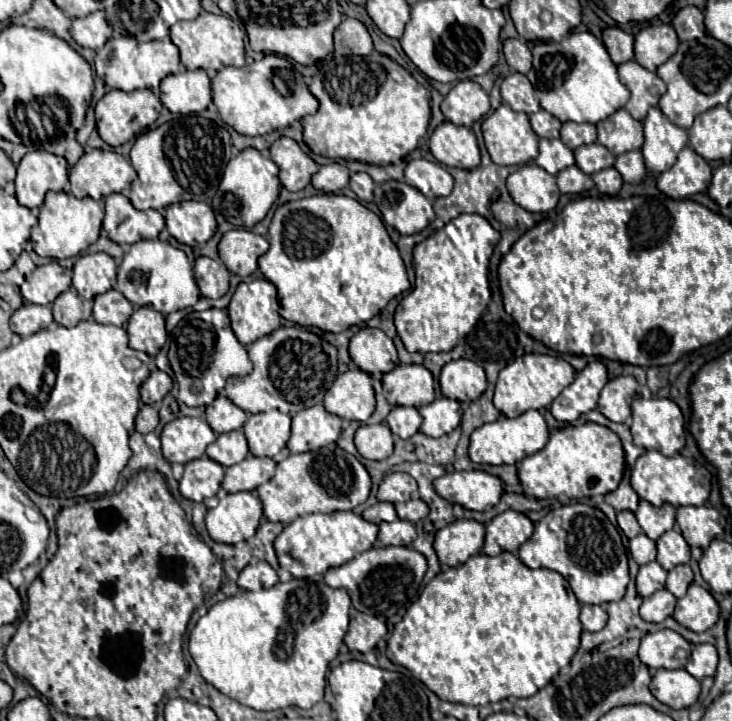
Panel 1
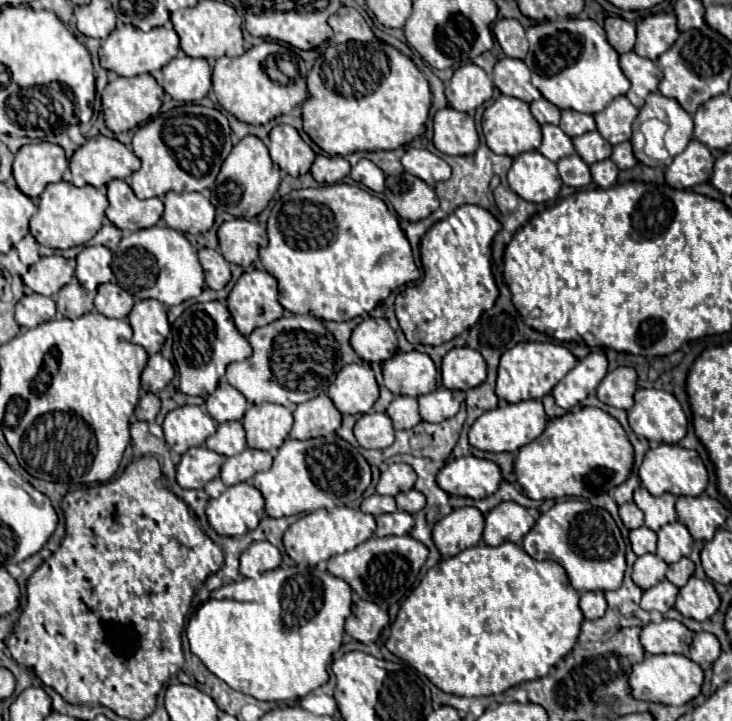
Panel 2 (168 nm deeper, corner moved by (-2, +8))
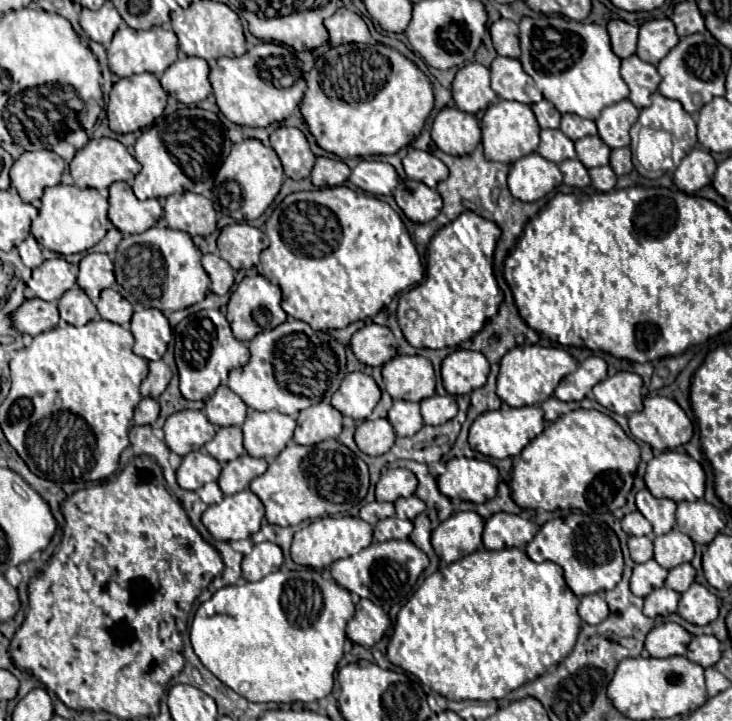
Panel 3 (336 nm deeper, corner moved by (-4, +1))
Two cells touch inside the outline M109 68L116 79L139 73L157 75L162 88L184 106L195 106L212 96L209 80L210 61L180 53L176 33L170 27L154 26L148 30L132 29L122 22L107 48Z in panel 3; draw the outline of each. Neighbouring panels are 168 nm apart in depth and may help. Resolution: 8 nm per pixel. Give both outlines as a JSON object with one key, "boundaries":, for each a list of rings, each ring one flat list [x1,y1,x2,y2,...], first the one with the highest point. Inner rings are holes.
{"boundaries":[[[122,22,107,48,109,68,116,79,139,73,152,73,159,77,181,55,176,33,170,27,154,26,148,30,132,29]],[[179,55,158,77,162,88,184,106,195,106,212,96,209,80,210,61,196,56]]]}

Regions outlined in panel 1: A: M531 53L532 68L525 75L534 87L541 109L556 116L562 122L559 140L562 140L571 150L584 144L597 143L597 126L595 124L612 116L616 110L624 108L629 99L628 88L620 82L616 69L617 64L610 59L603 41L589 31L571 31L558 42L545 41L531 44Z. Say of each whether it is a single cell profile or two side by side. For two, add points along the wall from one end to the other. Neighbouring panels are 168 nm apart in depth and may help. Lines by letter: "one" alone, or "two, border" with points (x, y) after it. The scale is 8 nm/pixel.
A: two, border (562, 123), (571, 120), (594, 124)

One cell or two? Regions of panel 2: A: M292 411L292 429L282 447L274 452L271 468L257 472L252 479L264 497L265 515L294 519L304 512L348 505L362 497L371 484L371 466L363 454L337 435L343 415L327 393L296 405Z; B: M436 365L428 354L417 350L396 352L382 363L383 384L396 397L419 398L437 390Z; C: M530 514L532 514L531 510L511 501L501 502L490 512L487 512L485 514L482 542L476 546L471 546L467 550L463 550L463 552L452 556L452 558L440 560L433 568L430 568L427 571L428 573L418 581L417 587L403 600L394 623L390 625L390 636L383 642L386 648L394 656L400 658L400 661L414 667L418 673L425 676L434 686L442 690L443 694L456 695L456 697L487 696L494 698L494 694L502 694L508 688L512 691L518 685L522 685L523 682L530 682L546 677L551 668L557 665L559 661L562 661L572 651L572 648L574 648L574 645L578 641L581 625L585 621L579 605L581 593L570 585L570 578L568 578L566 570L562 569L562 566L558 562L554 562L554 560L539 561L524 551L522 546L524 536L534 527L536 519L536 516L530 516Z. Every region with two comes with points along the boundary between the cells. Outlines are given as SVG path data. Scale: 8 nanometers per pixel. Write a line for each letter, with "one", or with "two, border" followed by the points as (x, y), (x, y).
A: two, border (336, 433), (333, 432), (326, 436), (311, 437), (309, 439), (289, 437)
B: one
C: two, border (482, 542), (489, 545), (498, 545), (503, 541), (511, 541), (521, 546)

